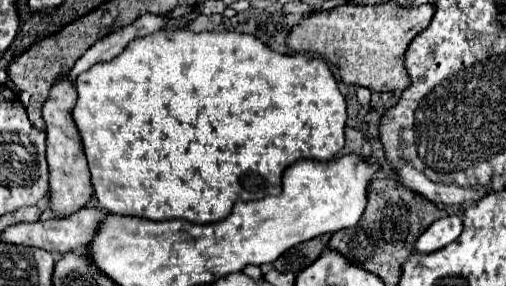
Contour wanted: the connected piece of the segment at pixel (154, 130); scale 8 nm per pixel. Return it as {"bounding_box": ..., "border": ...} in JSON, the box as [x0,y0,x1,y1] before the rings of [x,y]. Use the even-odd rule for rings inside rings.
{"bounding_box":[72,30,346,224],"border":[[[172,30],[158,32],[146,38],[132,40],[124,52],[108,62],[98,62],[90,70],[82,72],[76,78],[78,102],[72,110],[72,118],[78,126],[78,132],[84,142],[84,152],[88,158],[94,194],[102,210],[120,216],[136,216],[148,220],[170,220],[182,218],[194,224],[208,224],[214,220],[222,220],[230,214],[232,206],[238,200],[260,200],[266,194],[278,196],[282,190],[282,172],[302,158],[314,160],[332,160],[338,150],[344,146],[344,126],[346,126],[346,100],[338,90],[338,84],[328,68],[328,64],[320,58],[310,58],[302,54],[286,56],[278,54],[266,44],[262,44],[256,36],[242,32],[192,32],[192,30]]]}

